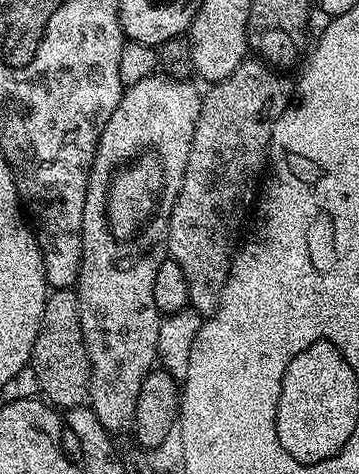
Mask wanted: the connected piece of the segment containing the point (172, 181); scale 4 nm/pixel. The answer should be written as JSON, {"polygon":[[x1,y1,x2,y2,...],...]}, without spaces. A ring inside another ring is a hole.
{"polygon":[[153,75,142,79,142,83,127,86,124,94,120,97,114,115,110,115,110,119,102,131,100,142,96,148,96,158,90,171,88,190,86,191,86,207,82,219,82,263,74,288,78,299,78,315,82,323,82,339,86,343,86,355,92,364,90,383,88,384,88,401,94,415,98,415,102,427,106,427,108,432,113,435,119,434,119,429,131,430,133,428,136,419,136,408,138,407,138,391,142,391,142,383,146,379,146,375,152,372,158,361,156,348,158,347,158,327,162,320,162,314,160,308,154,303,154,279,158,275,158,269,162,267,162,263,169,256,168,224,170,223,172,208,178,199,178,191,182,191,182,179,186,175,186,159,190,159,194,127,200,114,202,93,201,90,196,90,191,85,192,83,188,79]]}

